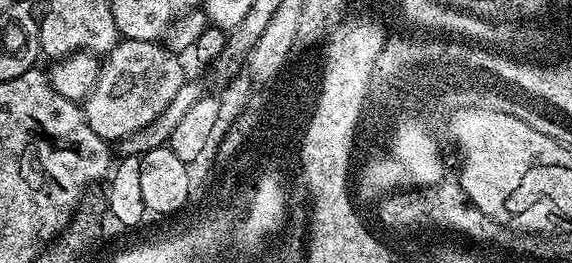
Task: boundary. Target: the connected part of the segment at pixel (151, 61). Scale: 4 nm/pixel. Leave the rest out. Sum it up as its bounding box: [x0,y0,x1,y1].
[83,39,187,143]

